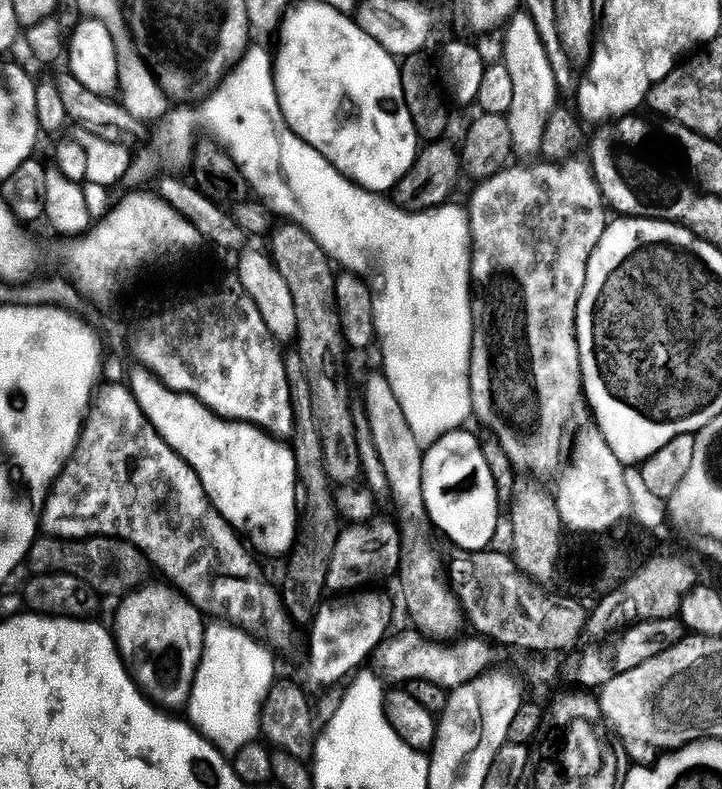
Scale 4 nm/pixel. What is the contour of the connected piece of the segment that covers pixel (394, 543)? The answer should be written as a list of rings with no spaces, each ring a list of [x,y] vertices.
[[[373,518],[367,523],[353,523],[341,531],[334,546],[334,554],[328,563],[326,588],[329,593],[332,591],[332,594],[347,594],[364,590],[369,586],[379,585],[376,583],[387,576],[395,577],[399,573],[402,555],[400,530],[389,520]]]

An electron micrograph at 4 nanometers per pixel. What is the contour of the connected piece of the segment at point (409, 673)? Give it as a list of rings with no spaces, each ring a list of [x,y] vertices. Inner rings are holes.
[[[409,630],[389,635],[380,645],[376,647],[374,661],[376,660],[375,671],[389,685],[412,686],[415,680],[421,680],[424,684],[437,684],[445,690],[453,690],[471,683],[477,677],[483,677],[492,664],[492,647],[489,641],[484,638],[476,640],[464,640],[451,643],[445,646],[424,635],[423,632]],[[461,643],[461,644],[460,644]],[[490,646],[490,647],[489,647]]]

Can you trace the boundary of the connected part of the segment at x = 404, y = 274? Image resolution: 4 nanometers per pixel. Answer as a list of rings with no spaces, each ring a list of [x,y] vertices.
[[[392,202],[392,216],[396,216],[396,220],[388,220],[388,228],[384,228],[384,232],[380,232],[380,236],[376,236],[376,240],[372,240],[372,244],[356,244],[356,248],[360,248],[360,256],[356,256],[356,264],[344,264],[342,266],[345,271],[362,276],[364,280],[368,281],[368,287],[373,295],[372,305],[375,308],[376,335],[380,347],[382,346],[384,375],[390,382],[391,389],[394,390],[395,396],[407,416],[407,421],[411,423],[411,430],[414,431],[415,438],[422,444],[429,444],[445,436],[448,432],[465,427],[467,425],[465,424],[466,420],[469,416],[471,418],[474,412],[472,407],[472,383],[469,380],[469,372],[472,369],[473,334],[475,332],[475,320],[472,314],[472,286],[469,274],[472,243],[471,215],[465,207],[463,209],[456,205],[456,202],[416,211],[403,209]]]

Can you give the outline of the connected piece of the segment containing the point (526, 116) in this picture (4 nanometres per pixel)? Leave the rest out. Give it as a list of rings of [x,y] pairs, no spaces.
[[[533,23],[525,24],[525,28],[507,29],[509,32],[504,36],[502,56],[502,63],[506,70],[510,70],[510,82],[514,86],[514,102],[510,102],[510,110],[506,115],[510,126],[512,151],[517,157],[532,156],[543,149],[548,120],[558,107],[558,87],[543,38]]]

